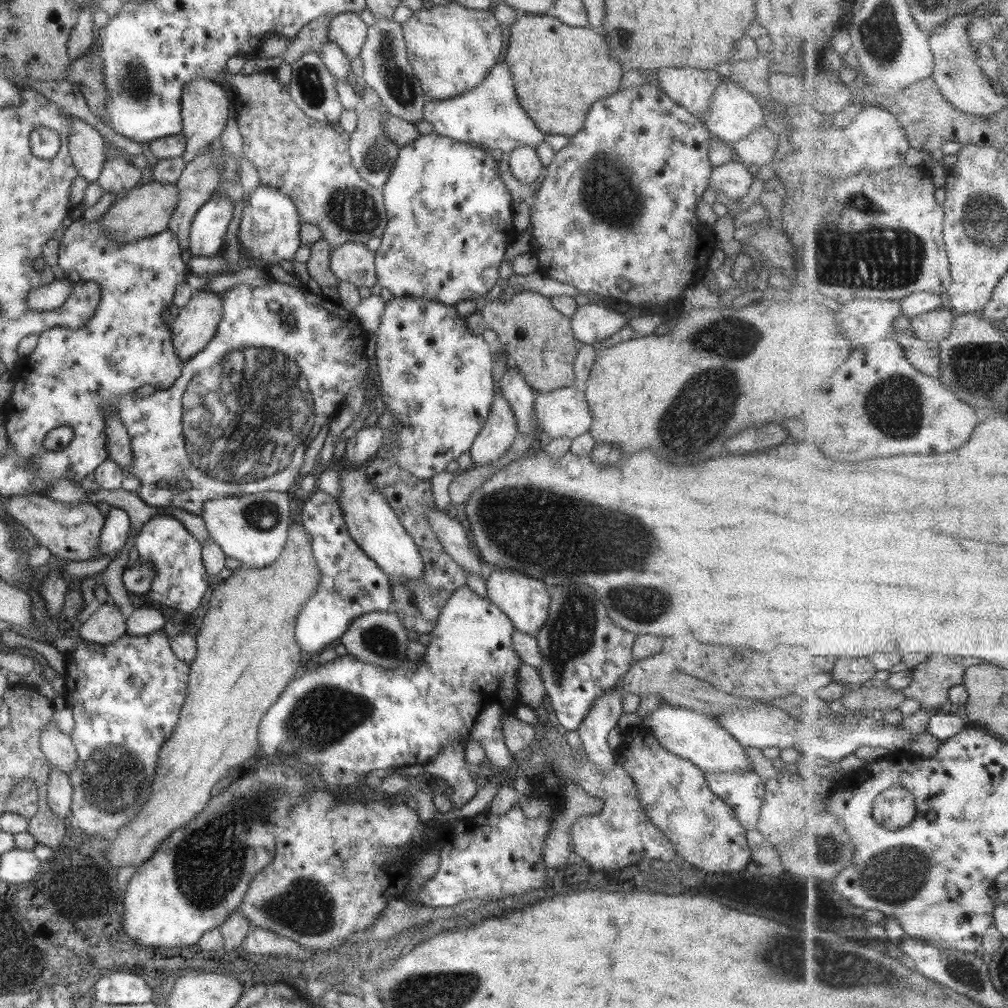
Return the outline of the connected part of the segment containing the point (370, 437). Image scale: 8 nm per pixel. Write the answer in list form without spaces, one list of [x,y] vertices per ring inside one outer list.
[[[374,425],[363,427],[353,437],[346,439],[345,458],[352,469],[363,468],[373,456],[382,452],[382,429]]]

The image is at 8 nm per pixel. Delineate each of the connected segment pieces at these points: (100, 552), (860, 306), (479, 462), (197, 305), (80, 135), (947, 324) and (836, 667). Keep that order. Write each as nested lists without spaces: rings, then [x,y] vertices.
[[[111,507],[108,516],[104,518],[103,528],[100,530],[96,556],[107,556],[113,559],[115,554],[125,546],[129,535],[128,514],[124,510]]]
[[[855,299],[836,307],[837,323],[855,349],[890,338],[895,318],[904,316],[900,300]]]
[[[494,386],[493,393],[487,420],[468,450],[470,459],[477,467],[499,460],[513,444],[517,433],[515,417],[501,396],[499,387]]]
[[[195,291],[170,326],[176,355],[185,360],[196,355],[214,337],[221,321],[222,298],[209,291]]]
[[[78,117],[71,118],[68,124],[68,153],[81,178],[88,183],[98,179],[103,163],[107,160],[103,137]]]
[[[948,306],[910,318],[911,330],[921,340],[941,342],[954,327],[956,313]]]
[[[841,657],[830,663],[828,675],[833,682],[860,687],[867,685],[871,678],[875,678],[877,671],[869,657]]]

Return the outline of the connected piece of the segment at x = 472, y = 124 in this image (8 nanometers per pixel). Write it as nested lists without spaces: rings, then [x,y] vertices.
[[[495,63],[484,79],[471,90],[447,100],[427,100],[423,105],[422,120],[429,122],[435,133],[463,141],[473,146],[484,146],[490,153],[508,155],[514,148],[530,146],[535,149],[544,142],[545,135],[521,108],[507,63]]]

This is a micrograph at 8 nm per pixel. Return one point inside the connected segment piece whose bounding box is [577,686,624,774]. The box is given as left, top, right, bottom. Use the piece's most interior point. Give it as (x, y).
(602, 716)

